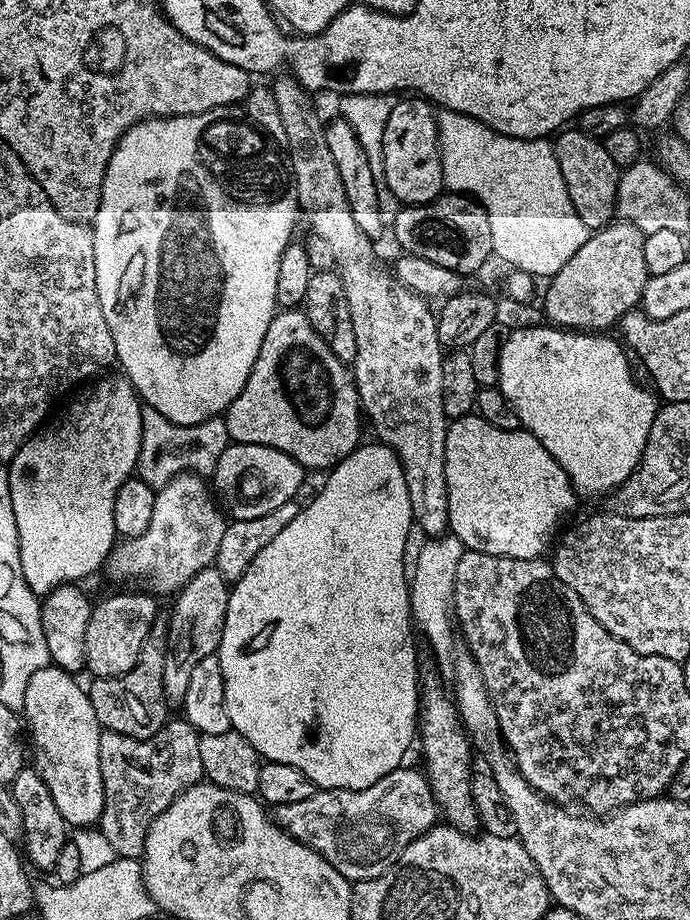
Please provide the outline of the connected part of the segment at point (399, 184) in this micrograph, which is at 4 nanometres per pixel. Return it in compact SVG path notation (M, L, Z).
M400 98L386 121L382 139L385 178L401 205L428 204L445 191L436 118L437 113L429 101L423 98Z

